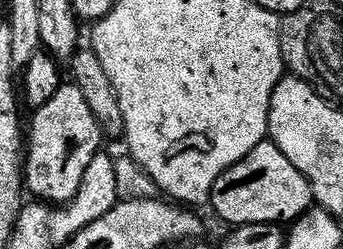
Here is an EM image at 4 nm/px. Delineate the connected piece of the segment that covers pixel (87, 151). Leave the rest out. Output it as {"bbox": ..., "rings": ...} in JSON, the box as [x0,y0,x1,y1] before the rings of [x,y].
{"bbox":[24,83,102,203],"rings":[[[61,83],[58,91],[42,103],[31,114],[32,122],[26,125],[26,152],[24,154],[24,188],[33,198],[44,203],[63,203],[69,201],[78,191],[82,171],[86,163],[101,148],[102,134],[90,107],[71,83]]]}

